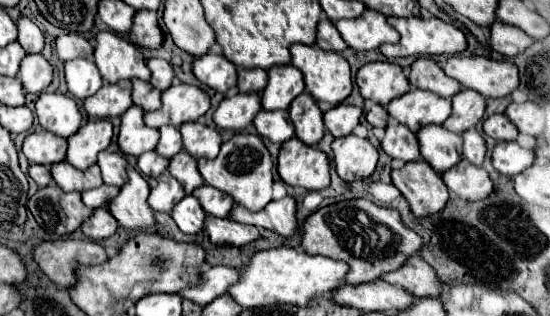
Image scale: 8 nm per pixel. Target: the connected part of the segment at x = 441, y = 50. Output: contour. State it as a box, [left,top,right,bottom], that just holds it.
[379,16,467,58]

